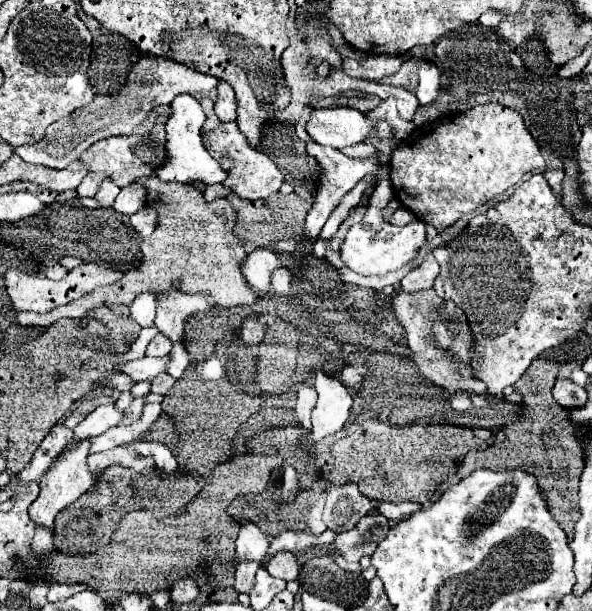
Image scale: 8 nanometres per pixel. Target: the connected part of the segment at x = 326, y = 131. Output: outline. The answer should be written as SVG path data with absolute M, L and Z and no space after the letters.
M322 108L312 110L306 132L310 138L322 146L344 148L360 144L366 140L376 122L368 120L362 112L354 108Z

